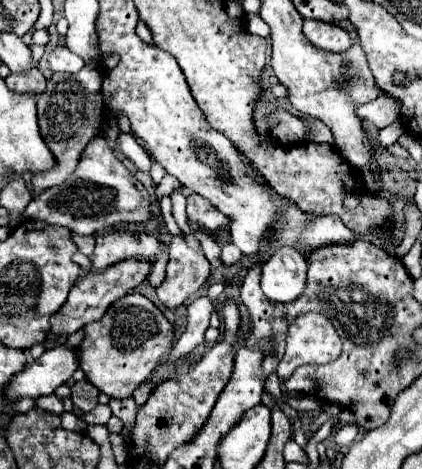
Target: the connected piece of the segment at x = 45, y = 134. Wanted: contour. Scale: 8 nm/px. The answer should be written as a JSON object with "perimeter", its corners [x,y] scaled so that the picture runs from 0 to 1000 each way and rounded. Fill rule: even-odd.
{"perimeter":[[[204,136],[180,158],[123,154],[123,162],[114,166],[109,196],[90,205],[90,269],[104,303],[133,333],[137,354],[104,371],[81,371],[76,397],[85,414],[133,392],[147,392],[180,362],[190,345],[190,328],[199,324],[199,311],[218,303],[223,290],[237,286],[242,239],[246,239],[246,205],[237,200],[237,183],[242,183],[237,149],[232,141],[218,141],[218,136]]]}

